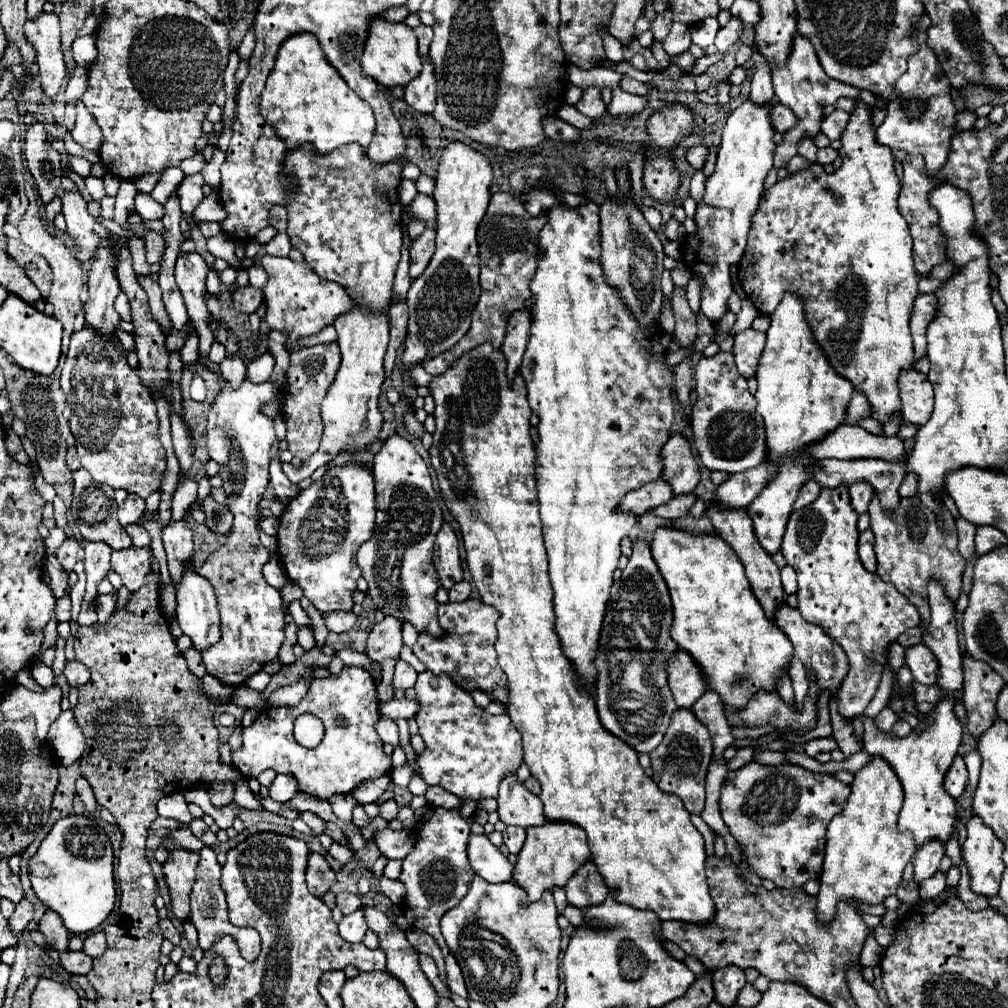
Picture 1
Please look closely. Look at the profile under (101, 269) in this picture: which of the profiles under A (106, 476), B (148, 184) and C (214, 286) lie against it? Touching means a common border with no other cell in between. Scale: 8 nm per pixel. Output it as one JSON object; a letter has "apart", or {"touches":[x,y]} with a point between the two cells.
{"A":{"touches":[98,332]},"B":"apart","C":"apart"}

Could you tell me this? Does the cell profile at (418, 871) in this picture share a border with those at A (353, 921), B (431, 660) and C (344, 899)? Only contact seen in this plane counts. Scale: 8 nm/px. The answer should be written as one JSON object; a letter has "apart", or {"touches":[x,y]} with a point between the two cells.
{"A":"apart","B":"apart","C":"apart"}

